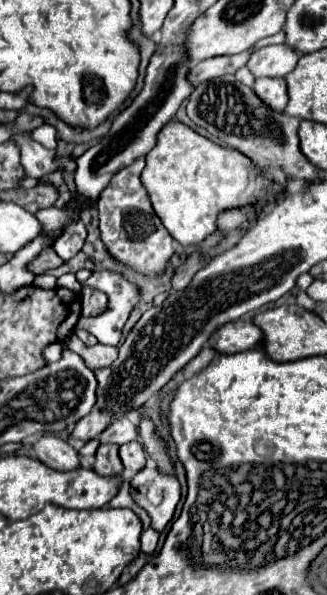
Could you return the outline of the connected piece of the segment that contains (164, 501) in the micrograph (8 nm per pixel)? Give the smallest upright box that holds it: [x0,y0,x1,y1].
[130,466,180,532]

